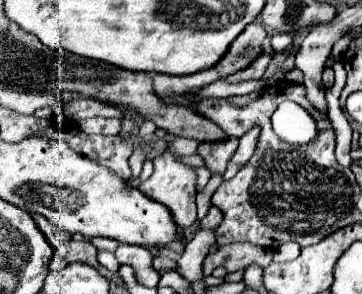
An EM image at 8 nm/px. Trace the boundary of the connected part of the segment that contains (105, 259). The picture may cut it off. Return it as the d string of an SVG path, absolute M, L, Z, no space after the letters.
M103 250L97 252L97 260L99 260L101 266L105 266L111 272L117 272L119 270L119 262L115 260L115 256L111 252L103 252Z

